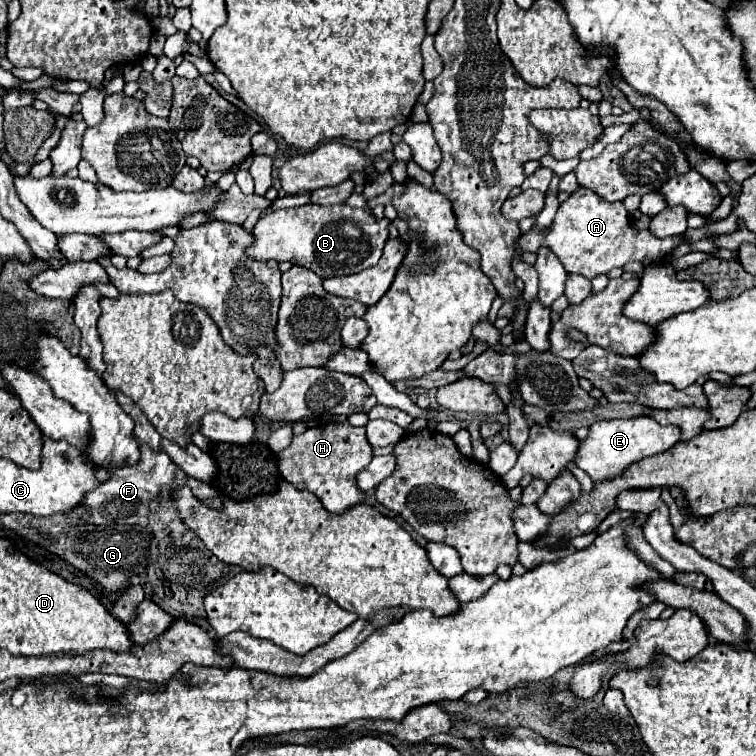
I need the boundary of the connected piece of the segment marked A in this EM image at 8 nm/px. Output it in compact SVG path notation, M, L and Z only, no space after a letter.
M577 187L565 203L561 203L553 225L549 231L539 233L535 227L519 237L519 247L523 251L537 251L537 243L549 243L549 249L559 257L567 273L577 273L587 279L595 275L607 275L615 267L623 267L629 261L665 261L671 257L673 249L681 243L689 243L683 235L679 237L655 237L649 229L635 229L629 223L629 211L623 201L603 201L595 191Z

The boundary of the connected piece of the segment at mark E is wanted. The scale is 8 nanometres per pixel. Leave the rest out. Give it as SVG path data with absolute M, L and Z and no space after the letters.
M633 417L633 419L611 419L611 421L597 421L589 437L581 441L581 447L575 457L575 465L581 467L595 483L605 479L621 477L627 465L633 465L645 457L663 453L677 445L681 439L679 429L675 425L659 425L653 417Z

